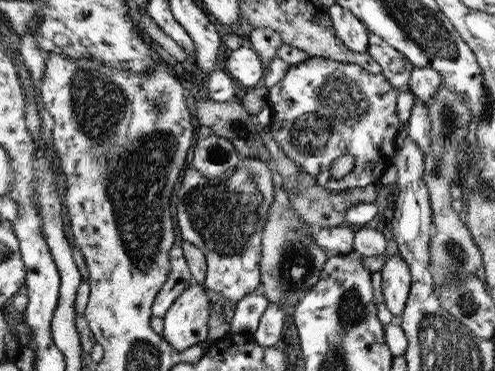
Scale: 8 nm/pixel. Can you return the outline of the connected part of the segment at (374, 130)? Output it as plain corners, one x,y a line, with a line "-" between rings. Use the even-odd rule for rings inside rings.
309,57
291,65
285,76
268,89
267,100
272,110
270,136
303,172
315,178
323,188
338,192
376,184
393,163
396,153
394,138
403,125
397,112
397,101
402,91
391,86
383,73
373,74
357,64
337,62
331,58
-
344,154
350,154
355,159
353,170
347,176
336,179
331,176
330,168
333,161

